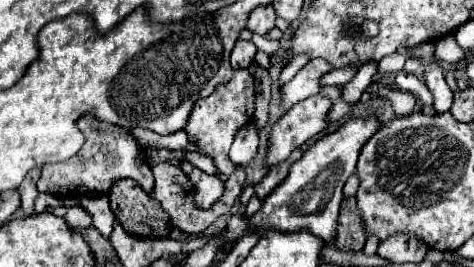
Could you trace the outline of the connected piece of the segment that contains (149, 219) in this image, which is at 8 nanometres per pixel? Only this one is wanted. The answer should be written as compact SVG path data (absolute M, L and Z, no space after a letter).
M120 178L106 192L116 220L136 236L160 238L170 230L166 212L134 180Z

